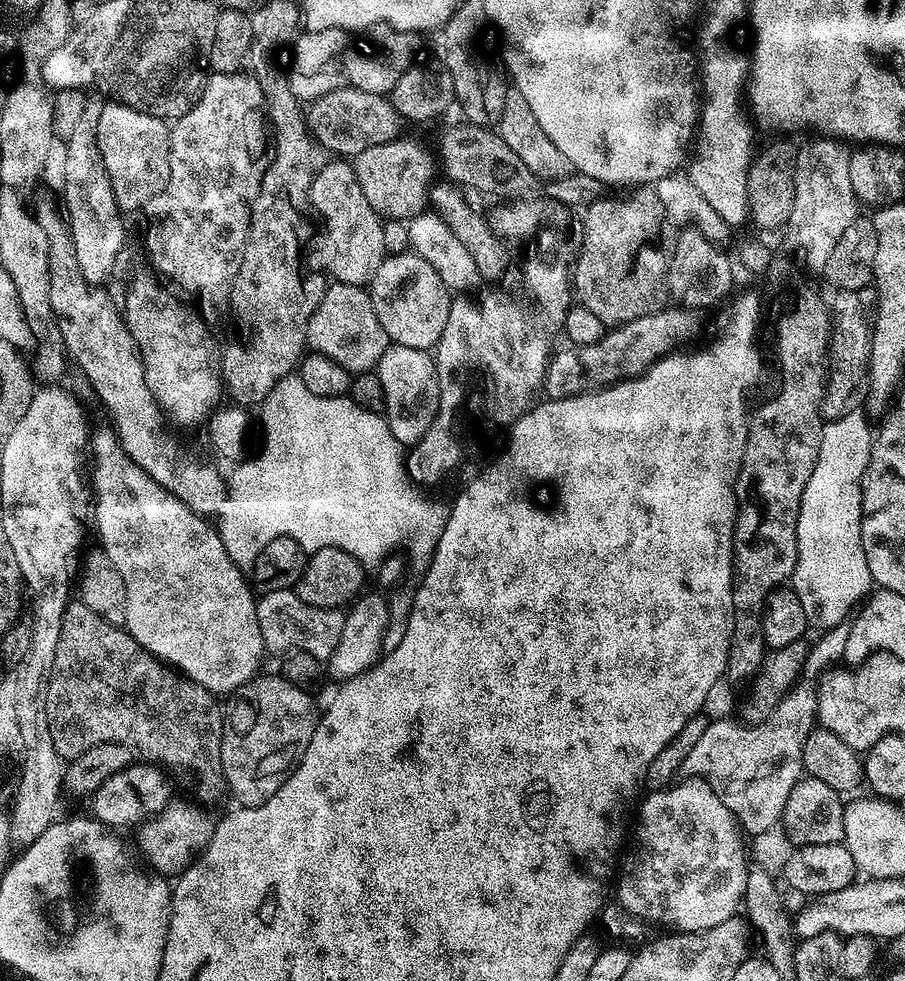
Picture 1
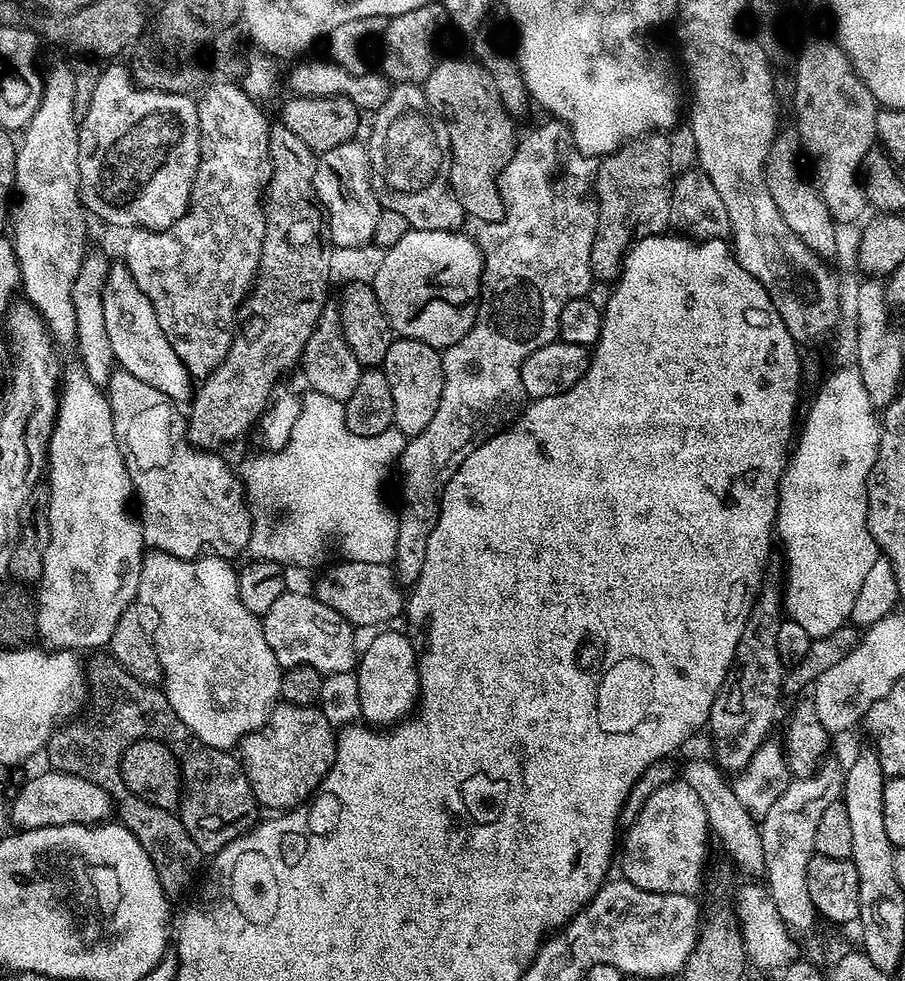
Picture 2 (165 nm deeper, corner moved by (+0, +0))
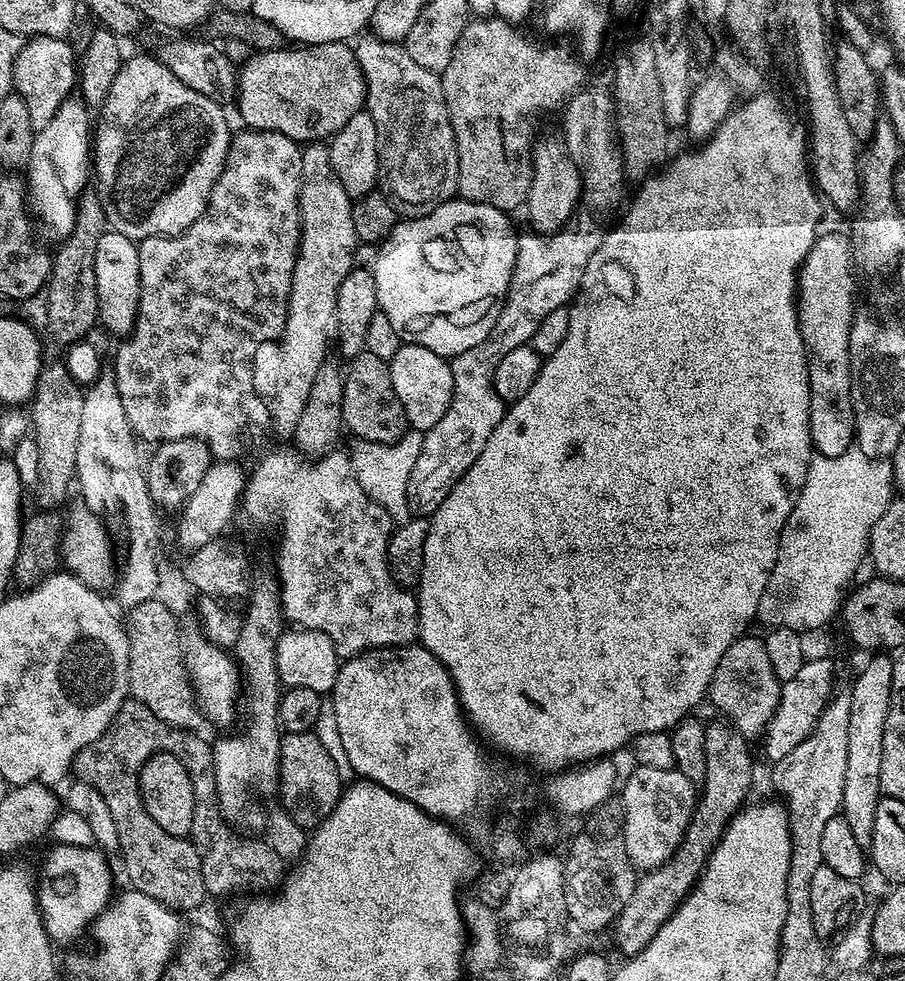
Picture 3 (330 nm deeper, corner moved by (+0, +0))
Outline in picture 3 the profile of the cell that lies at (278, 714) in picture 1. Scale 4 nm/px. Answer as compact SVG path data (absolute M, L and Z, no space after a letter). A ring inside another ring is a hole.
M315 731L287 733L280 741L280 791L282 807L305 830L315 830L336 809L342 795L342 781L334 759L322 746Z

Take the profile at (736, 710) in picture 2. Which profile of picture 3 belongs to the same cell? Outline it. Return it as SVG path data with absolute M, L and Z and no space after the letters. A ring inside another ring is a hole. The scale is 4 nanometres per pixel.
M709 723L704 729L706 778L682 842L676 847L674 854L670 854L670 858L662 862L662 866L647 869L637 879L634 894L630 894L630 902L626 902L626 906L618 914L614 931L616 948L621 952L621 957L637 956L642 954L642 950L646 950L646 946L650 946L650 938L658 934L660 927L671 918L684 897L691 893L708 863L708 856L716 848L716 843L749 799L748 791L752 788L752 752L748 749L749 741L727 723L719 723Z

